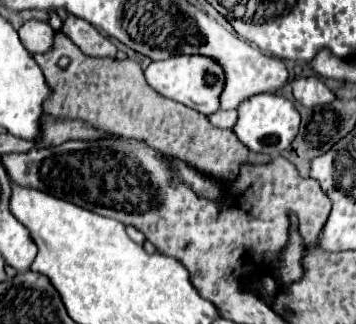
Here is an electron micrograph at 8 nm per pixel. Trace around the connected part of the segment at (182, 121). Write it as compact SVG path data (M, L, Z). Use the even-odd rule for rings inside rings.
M63 33L55 35L55 45L49 53L33 57L39 63L47 83L53 87L53 95L43 105L45 113L53 119L81 119L89 125L95 125L95 129L103 129L119 137L137 137L161 153L183 159L201 173L219 179L233 179L239 171L239 163L243 161L267 163L271 159L263 153L253 153L247 149L233 131L217 129L211 123L207 125L207 117L199 111L161 97L155 89L149 87L137 61L85 57L79 47L75 47ZM63 55L71 59L67 69L57 65L57 57Z

